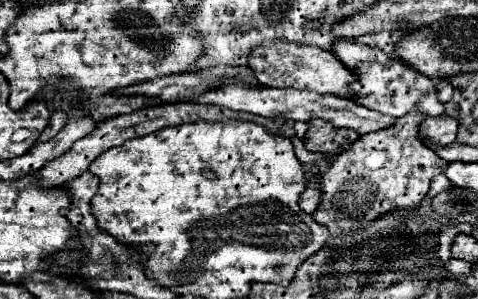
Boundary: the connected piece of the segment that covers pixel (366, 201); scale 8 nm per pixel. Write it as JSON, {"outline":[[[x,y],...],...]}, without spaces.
{"outline":[[[420,112],[396,118],[394,126],[360,136],[344,154],[332,160],[332,166],[322,176],[322,202],[312,214],[314,220],[328,226],[332,238],[340,238],[350,230],[360,230],[392,208],[418,206],[432,178],[446,170],[450,162],[440,160],[438,154],[418,138],[418,124],[422,118]]]}

